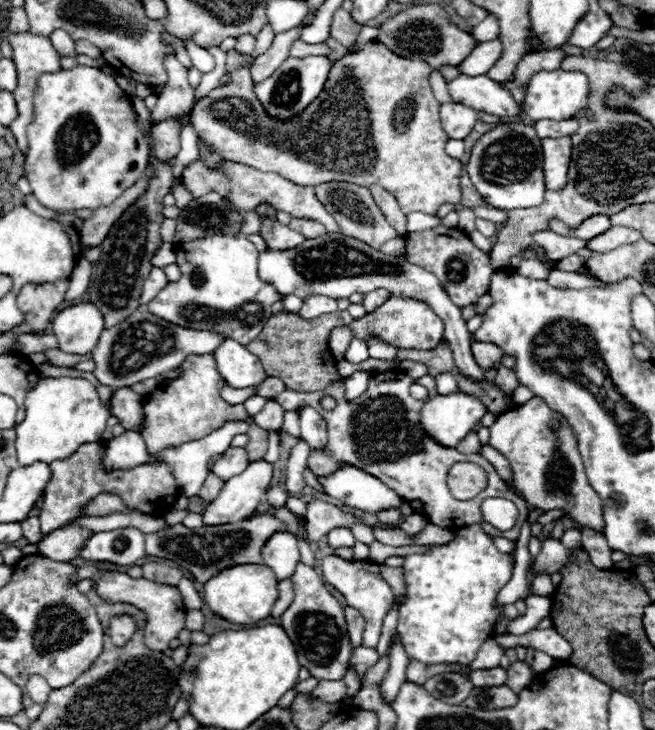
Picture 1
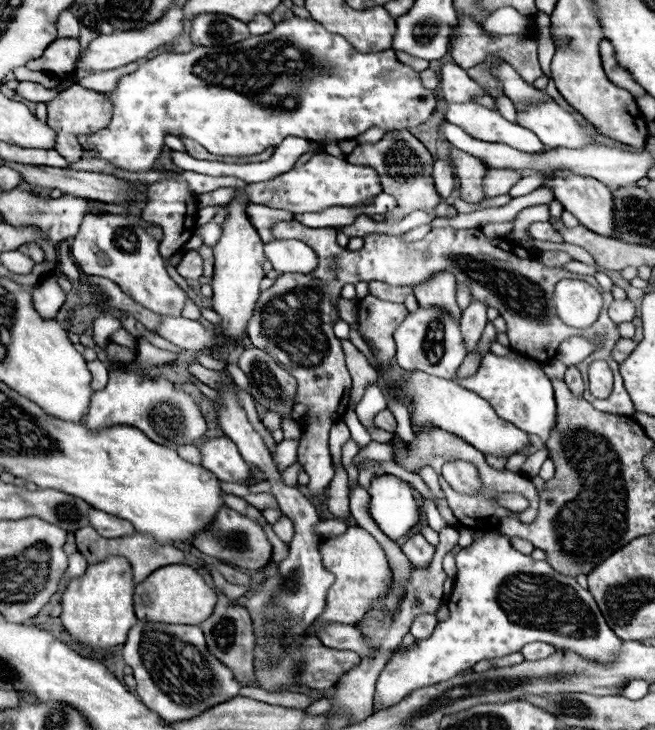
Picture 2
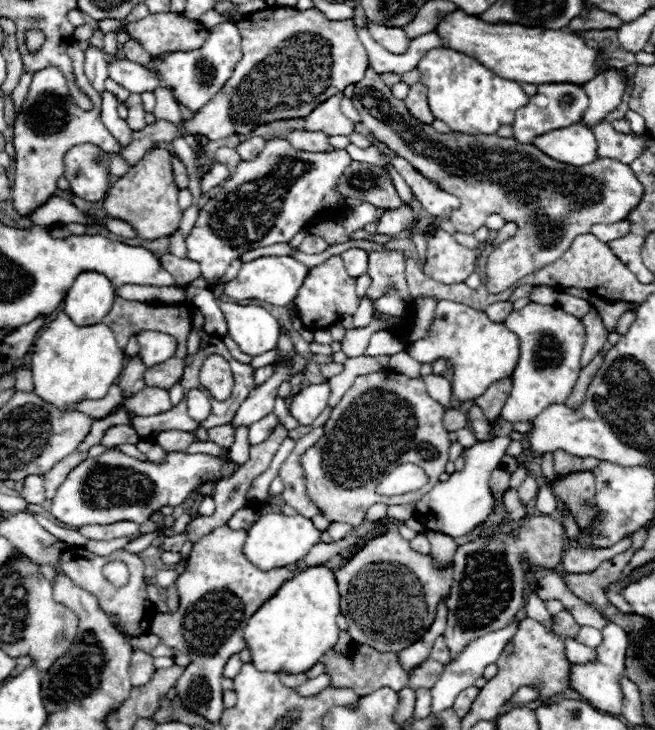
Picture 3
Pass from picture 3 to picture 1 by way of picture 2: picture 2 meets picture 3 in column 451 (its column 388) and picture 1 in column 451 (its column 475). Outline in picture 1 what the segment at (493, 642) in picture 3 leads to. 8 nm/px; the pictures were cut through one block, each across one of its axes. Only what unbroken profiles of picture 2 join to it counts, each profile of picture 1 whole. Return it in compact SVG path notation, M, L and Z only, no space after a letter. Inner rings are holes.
M478 524L462 528L452 542L436 546L428 554L406 556L402 568L406 570L408 598L400 600L398 634L408 658L426 666L470 666L480 644L494 632L496 616L502 610L502 606L494 606L494 592L512 578L512 566L510 556L498 552Z

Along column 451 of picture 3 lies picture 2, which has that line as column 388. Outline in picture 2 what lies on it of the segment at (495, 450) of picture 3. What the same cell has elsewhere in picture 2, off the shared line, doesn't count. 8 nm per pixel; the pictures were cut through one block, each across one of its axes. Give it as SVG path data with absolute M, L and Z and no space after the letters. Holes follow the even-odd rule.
M396 476L376 478L370 484L370 514L392 540L404 538L420 524L420 506L410 488Z

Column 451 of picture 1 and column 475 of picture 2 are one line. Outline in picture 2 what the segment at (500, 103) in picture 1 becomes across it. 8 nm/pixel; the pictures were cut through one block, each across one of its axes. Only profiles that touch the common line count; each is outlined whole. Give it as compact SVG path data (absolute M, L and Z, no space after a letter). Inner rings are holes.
M454 62L442 64L440 68L440 90L446 102L472 102L474 96L486 94L484 88Z

